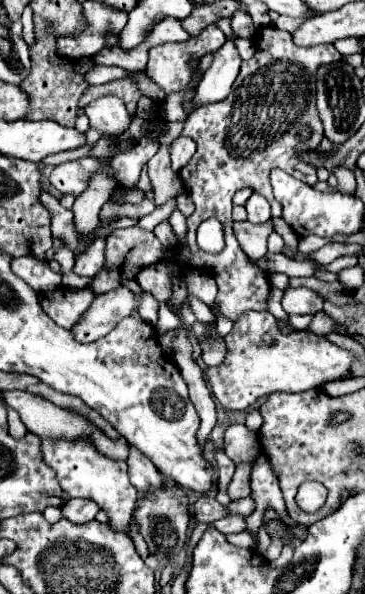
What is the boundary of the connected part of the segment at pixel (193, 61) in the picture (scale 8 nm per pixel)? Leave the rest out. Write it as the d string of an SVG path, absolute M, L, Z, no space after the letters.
M209 26L205 28L197 38L191 38L189 42L183 44L159 44L153 46L149 50L149 62L147 62L147 76L161 88L165 90L165 96L175 94L175 92L183 92L183 100L181 106L185 110L185 114L189 114L195 104L193 104L193 96L197 90L197 84L191 84L195 80L195 76L199 76L199 62L205 54L215 52L215 48L221 48L225 42L225 34L217 28L217 26Z

